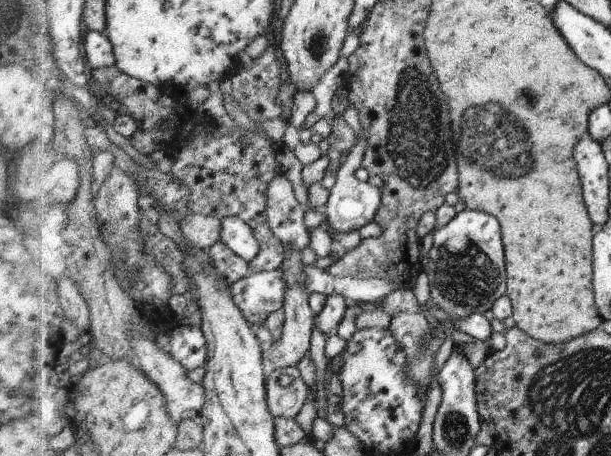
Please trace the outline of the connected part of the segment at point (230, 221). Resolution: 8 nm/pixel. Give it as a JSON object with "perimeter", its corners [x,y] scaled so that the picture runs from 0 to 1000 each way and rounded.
{"perimeter":[[[375,474],[365,482],[363,529],[385,555],[411,577],[427,550],[427,533],[419,509],[399,480],[391,474]]]}

